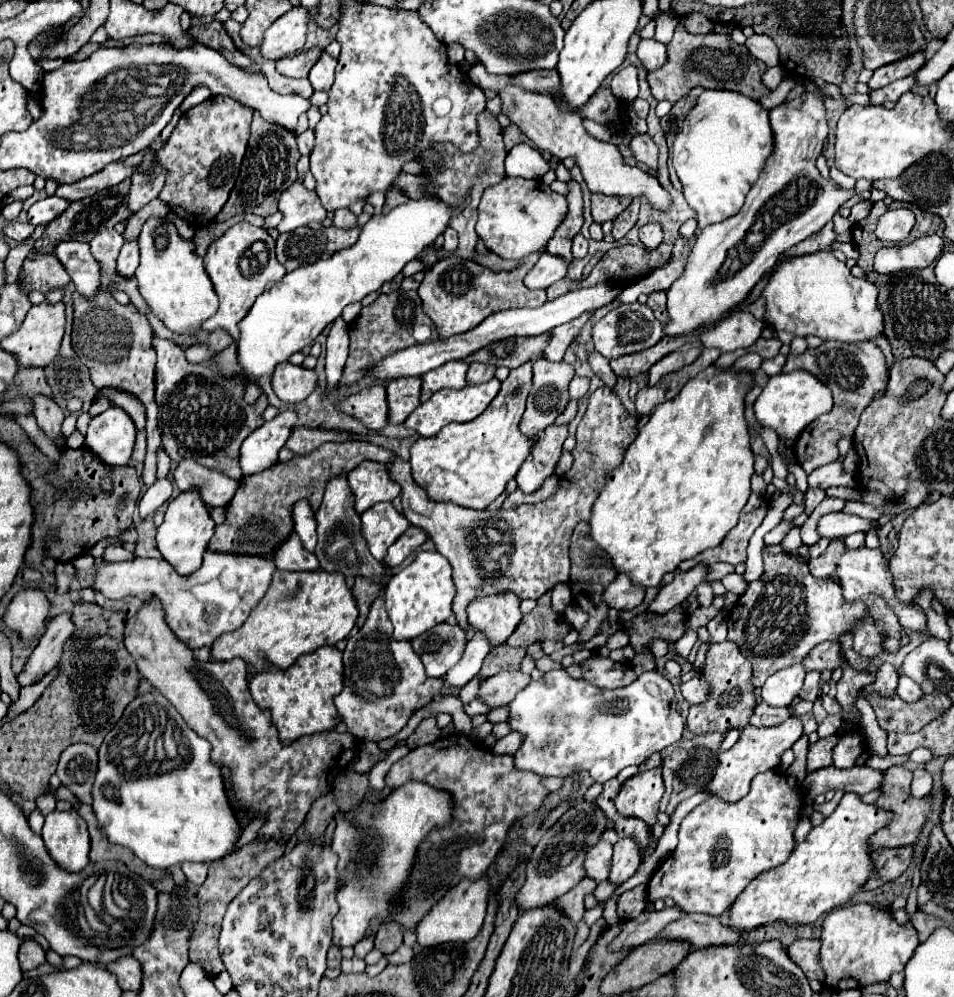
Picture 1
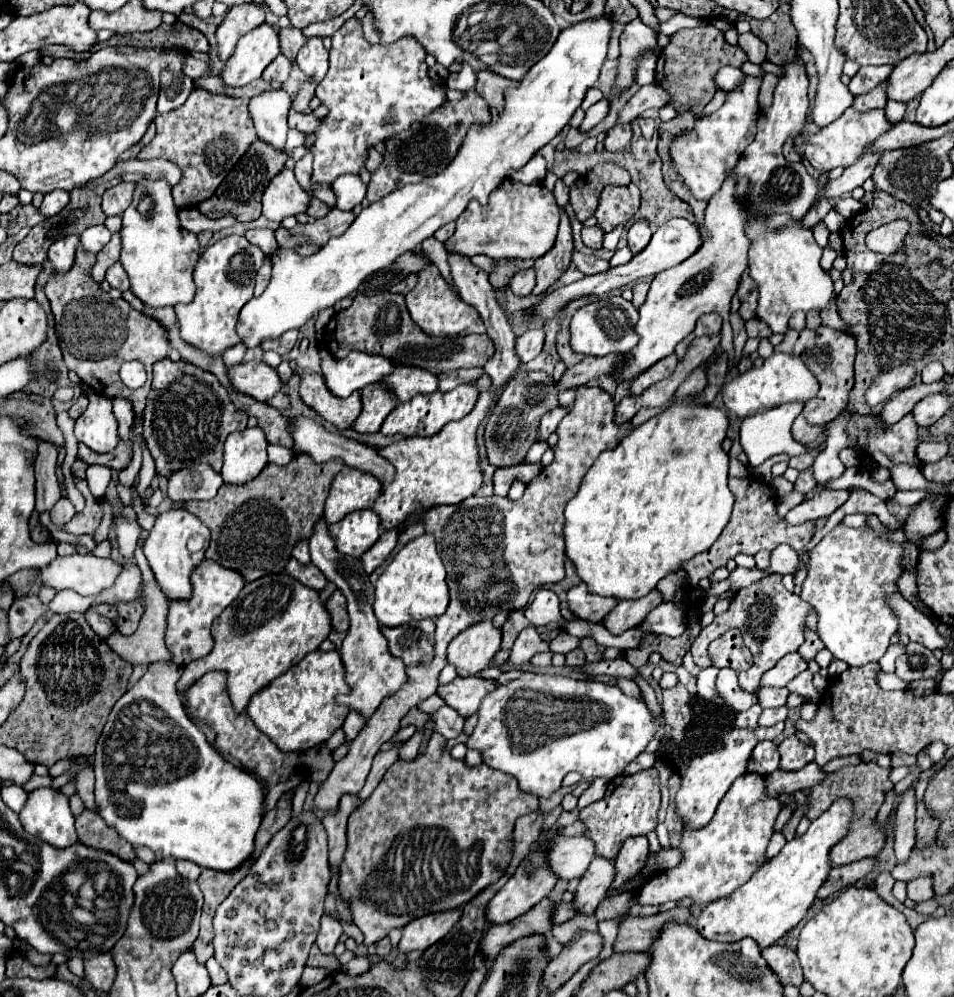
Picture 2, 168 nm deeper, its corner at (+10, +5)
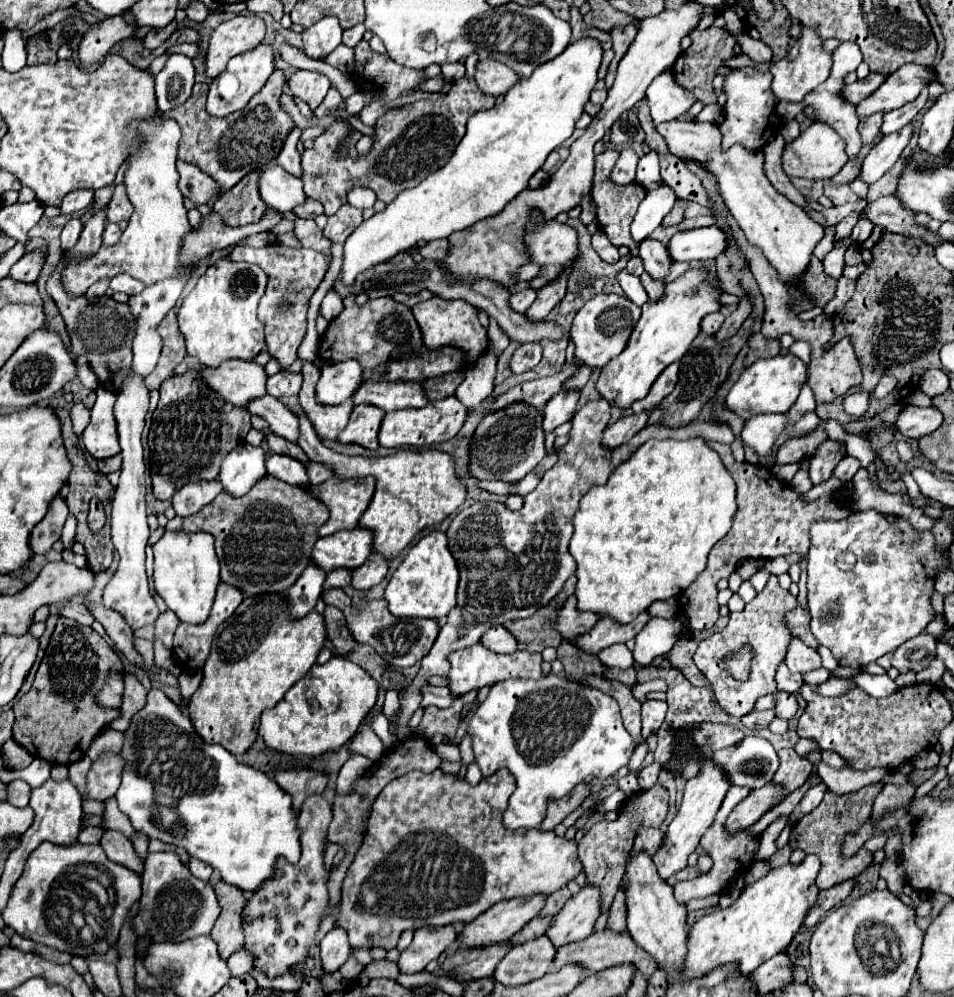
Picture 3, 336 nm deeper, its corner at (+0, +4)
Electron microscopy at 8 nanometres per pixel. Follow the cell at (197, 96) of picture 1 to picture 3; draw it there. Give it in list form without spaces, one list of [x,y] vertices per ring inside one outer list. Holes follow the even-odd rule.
[[[183,54],[169,56],[163,70],[155,76],[157,82],[155,96],[157,96],[159,112],[167,112],[171,108],[185,104],[195,84],[193,78],[195,78],[195,68],[191,64],[191,58]]]

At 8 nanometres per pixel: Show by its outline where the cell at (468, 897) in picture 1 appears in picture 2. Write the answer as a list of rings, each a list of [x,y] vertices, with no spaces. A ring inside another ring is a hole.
[[[449,909],[449,911],[423,915],[407,923],[407,927],[403,927],[403,937],[399,941],[401,953],[409,953],[415,949],[425,951],[427,947],[443,939],[459,919],[461,919],[461,909]]]

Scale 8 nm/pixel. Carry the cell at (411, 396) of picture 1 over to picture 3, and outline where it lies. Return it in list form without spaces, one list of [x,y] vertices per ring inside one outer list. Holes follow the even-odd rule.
[[[357,406],[351,412],[349,424],[345,430],[339,432],[337,440],[339,444],[359,444],[369,450],[377,450],[377,428],[381,426],[383,412],[379,408],[369,406]]]

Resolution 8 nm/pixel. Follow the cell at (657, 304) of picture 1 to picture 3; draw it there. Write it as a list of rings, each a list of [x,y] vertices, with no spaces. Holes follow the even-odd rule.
[[[647,272],[641,274],[641,284],[645,286],[645,290],[647,290],[647,294],[649,294],[649,300],[659,300],[659,298],[661,298],[661,294],[663,294],[663,284],[657,282],[657,280],[653,280]]]

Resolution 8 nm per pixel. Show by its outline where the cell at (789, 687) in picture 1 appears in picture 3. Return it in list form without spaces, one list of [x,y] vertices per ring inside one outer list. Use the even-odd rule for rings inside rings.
[[[793,638],[789,642],[789,648],[787,648],[783,662],[791,672],[801,672],[801,674],[821,668],[821,658],[815,652],[815,648],[805,646],[799,638]]]

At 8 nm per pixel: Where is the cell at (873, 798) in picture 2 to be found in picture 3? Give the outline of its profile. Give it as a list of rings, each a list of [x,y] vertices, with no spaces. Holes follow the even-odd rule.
[[[869,784],[865,788],[861,788],[859,792],[853,794],[845,794],[845,796],[833,796],[831,792],[825,792],[823,802],[809,812],[807,816],[803,816],[793,828],[791,828],[791,838],[789,838],[789,846],[791,850],[803,850],[805,854],[815,854],[821,860],[821,870],[817,874],[817,888],[819,890],[827,890],[833,888],[835,884],[841,884],[845,880],[853,880],[857,878],[873,860],[873,854],[867,852],[865,848],[861,848],[861,852],[857,852],[857,856],[849,858],[849,860],[841,860],[841,840],[845,838],[845,832],[851,832],[853,828],[861,826],[865,820],[869,820],[871,816],[871,806],[873,806],[873,798],[879,794],[883,784]]]

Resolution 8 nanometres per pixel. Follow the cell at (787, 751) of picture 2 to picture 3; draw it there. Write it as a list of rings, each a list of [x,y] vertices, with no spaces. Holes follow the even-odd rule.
[[[785,748],[777,752],[779,756],[779,770],[773,776],[773,784],[781,784],[783,792],[789,794],[793,790],[797,790],[799,786],[803,786],[803,782],[809,778],[813,764],[801,756],[797,756],[797,752],[793,748]]]

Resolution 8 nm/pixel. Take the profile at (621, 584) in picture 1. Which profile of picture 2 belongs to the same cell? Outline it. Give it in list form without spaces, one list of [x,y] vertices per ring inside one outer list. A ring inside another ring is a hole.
[[[581,583],[577,587],[571,587],[567,593],[569,599],[569,609],[591,623],[601,623],[601,619],[619,603],[615,597],[601,597],[595,593],[589,593],[587,585]]]

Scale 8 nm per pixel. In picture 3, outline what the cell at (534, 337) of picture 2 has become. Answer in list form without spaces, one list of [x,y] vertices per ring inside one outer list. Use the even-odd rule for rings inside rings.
[[[537,342],[523,344],[513,352],[513,356],[509,360],[509,370],[513,374],[521,374],[521,372],[535,368],[539,364],[539,360],[541,360],[541,346]]]

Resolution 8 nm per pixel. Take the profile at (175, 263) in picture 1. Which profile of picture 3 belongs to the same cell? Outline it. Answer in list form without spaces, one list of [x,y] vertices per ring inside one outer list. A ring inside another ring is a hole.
[[[157,112],[153,118],[131,122],[129,128],[137,136],[135,144],[127,150],[127,170],[123,180],[127,196],[133,204],[129,226],[117,244],[103,246],[93,254],[71,258],[67,262],[61,272],[61,284],[69,296],[83,296],[91,284],[111,280],[117,274],[129,274],[145,286],[179,274],[177,256],[181,234],[185,236],[185,232],[191,232],[187,210],[183,206],[183,194],[177,186],[179,172],[175,168],[181,138],[179,124],[173,122],[173,118],[161,118],[161,112]]]

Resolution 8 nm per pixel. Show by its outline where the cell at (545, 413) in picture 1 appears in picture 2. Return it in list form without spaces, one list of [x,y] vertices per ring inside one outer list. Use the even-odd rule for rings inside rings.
[[[519,371],[513,375],[503,395],[499,397],[495,409],[491,411],[483,435],[487,447],[487,459],[495,467],[517,465],[525,459],[529,447],[535,443],[535,427],[539,425],[539,419],[543,417],[543,413],[559,405],[557,393],[559,389],[555,379],[545,371]]]

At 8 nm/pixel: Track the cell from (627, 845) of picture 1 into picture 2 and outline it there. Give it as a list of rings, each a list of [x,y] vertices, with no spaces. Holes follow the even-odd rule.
[[[595,857],[575,891],[573,903],[577,911],[593,915],[597,905],[605,899],[605,893],[611,887],[613,879],[615,879],[615,859]]]

